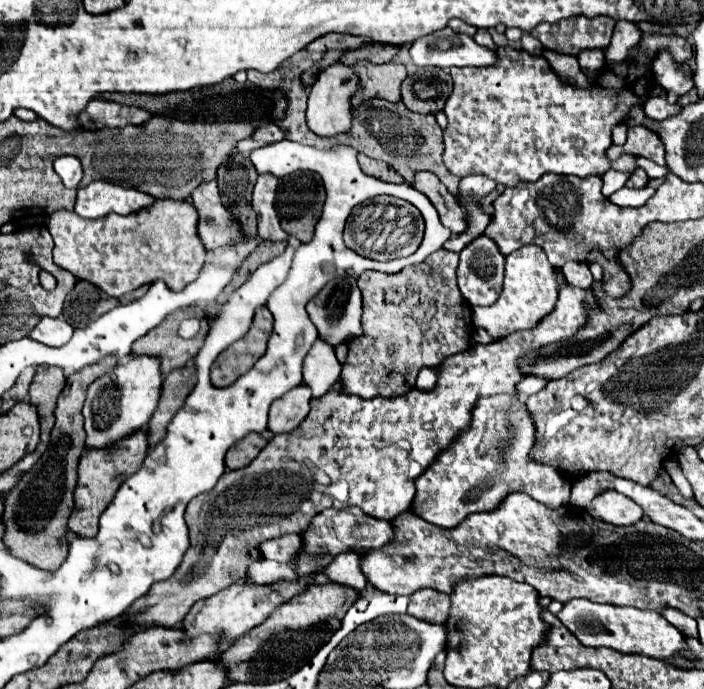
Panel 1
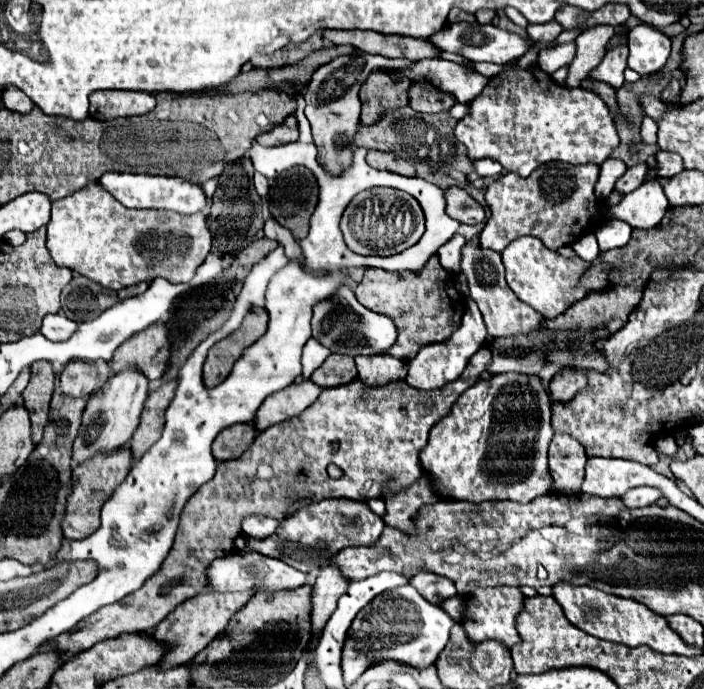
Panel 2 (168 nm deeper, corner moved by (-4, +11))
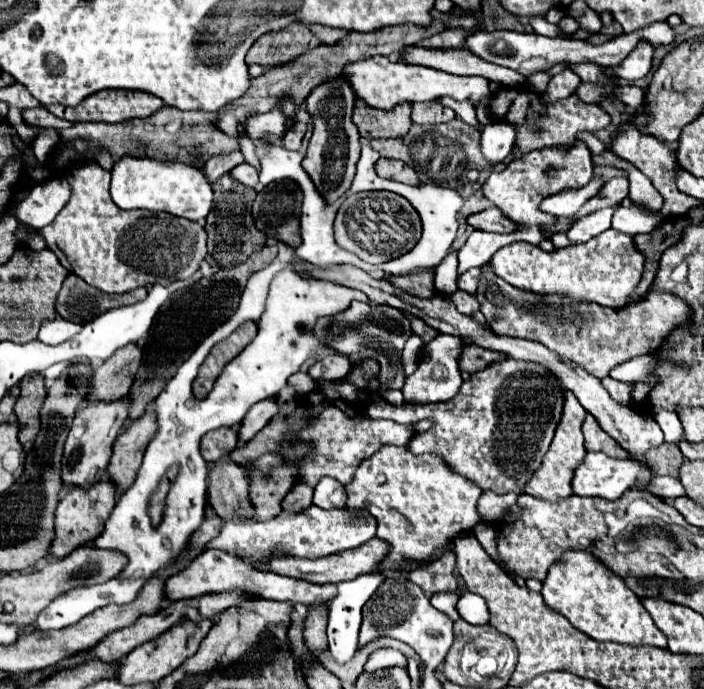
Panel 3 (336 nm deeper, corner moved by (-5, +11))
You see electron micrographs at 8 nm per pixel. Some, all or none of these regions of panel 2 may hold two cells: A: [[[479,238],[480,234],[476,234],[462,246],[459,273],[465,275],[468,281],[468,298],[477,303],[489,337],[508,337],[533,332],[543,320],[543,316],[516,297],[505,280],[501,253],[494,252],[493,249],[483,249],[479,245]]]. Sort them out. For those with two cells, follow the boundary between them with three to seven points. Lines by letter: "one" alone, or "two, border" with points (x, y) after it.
A: one

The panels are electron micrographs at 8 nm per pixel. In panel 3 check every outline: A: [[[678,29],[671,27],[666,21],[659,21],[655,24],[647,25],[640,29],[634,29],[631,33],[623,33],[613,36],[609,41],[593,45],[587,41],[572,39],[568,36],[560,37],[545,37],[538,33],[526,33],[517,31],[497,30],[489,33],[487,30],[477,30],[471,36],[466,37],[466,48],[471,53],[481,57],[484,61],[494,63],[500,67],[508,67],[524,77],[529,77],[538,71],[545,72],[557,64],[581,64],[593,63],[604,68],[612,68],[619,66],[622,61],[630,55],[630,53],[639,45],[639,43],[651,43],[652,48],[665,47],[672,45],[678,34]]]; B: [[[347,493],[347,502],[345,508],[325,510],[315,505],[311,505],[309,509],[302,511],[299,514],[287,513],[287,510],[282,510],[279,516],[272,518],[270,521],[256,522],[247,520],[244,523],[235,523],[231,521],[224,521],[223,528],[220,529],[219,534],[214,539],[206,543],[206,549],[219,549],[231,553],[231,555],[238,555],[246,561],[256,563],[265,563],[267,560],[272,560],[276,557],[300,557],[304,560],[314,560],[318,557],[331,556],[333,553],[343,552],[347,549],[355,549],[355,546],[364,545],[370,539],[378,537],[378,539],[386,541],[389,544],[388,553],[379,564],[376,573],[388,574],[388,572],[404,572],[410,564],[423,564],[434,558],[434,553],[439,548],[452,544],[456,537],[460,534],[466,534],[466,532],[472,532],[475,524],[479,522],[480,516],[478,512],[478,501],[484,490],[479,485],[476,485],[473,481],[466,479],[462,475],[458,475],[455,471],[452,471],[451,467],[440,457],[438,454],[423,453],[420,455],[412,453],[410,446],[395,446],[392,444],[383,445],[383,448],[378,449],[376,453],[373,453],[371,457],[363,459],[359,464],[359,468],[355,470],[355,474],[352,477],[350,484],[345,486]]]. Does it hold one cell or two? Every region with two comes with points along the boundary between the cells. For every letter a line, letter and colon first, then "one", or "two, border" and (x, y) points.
A: one
B: two, border (345, 508), (355, 513), (358, 511), (368, 512), (376, 520), (375, 536)

